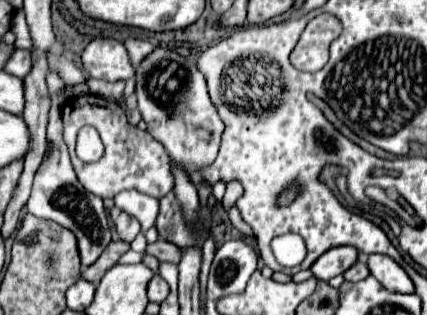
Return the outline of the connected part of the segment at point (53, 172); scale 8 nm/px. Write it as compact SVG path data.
M49 72L47 74L47 86L51 92L51 112L49 112L49 126L47 126L47 140L52 144L52 152L48 157L44 157L35 174L35 182L33 182L31 196L27 202L27 208L31 214L35 214L37 218L45 218L51 222L61 224L63 228L67 228L69 232L73 232L73 236L77 238L77 248L79 248L79 256L81 256L81 268L93 264L99 254L103 252L103 248L111 242L111 232L109 232L109 224L107 224L107 212L103 208L103 200L95 194L91 194L81 186L81 182L75 176L75 170L71 166L70 156L67 146L63 140L63 124L61 124L61 104L65 98L61 98L61 90L63 90L63 80Z

